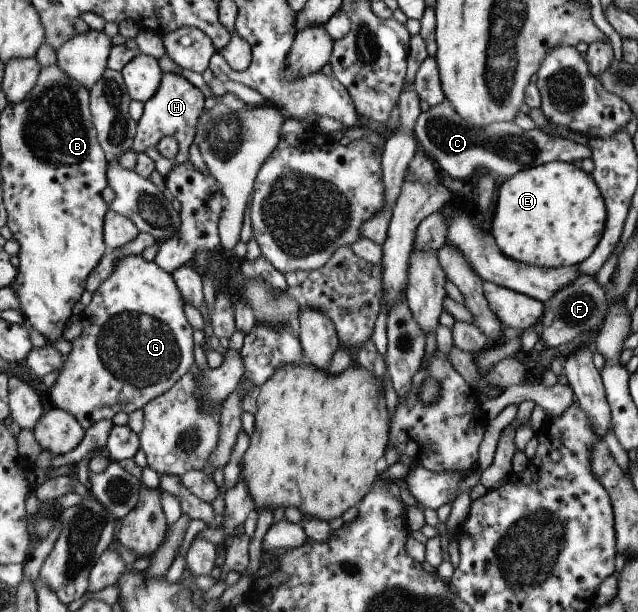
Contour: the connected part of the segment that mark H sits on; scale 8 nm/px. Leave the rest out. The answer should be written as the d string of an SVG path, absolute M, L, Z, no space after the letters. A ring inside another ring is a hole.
M166 72L164 75L157 95L144 104L145 112L138 124L133 150L137 154L149 155L153 159L158 173L166 179L176 164L186 163L190 159L190 147L192 147L192 143L195 143L197 123L204 97L202 97L200 89L196 85L192 85L188 79L184 79L182 75L174 72ZM168 135L172 135L178 141L179 150L175 157L175 163L166 159L158 151L158 143L162 141L162 137L168 137Z

